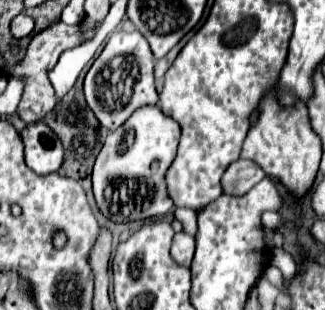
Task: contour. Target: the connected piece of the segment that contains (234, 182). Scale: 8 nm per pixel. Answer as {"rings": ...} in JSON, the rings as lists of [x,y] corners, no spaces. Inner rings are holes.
{"rings":[[[236,160],[228,166],[228,170],[222,176],[222,188],[228,194],[246,194],[250,188],[254,188],[266,174],[250,162],[250,160]]]}

